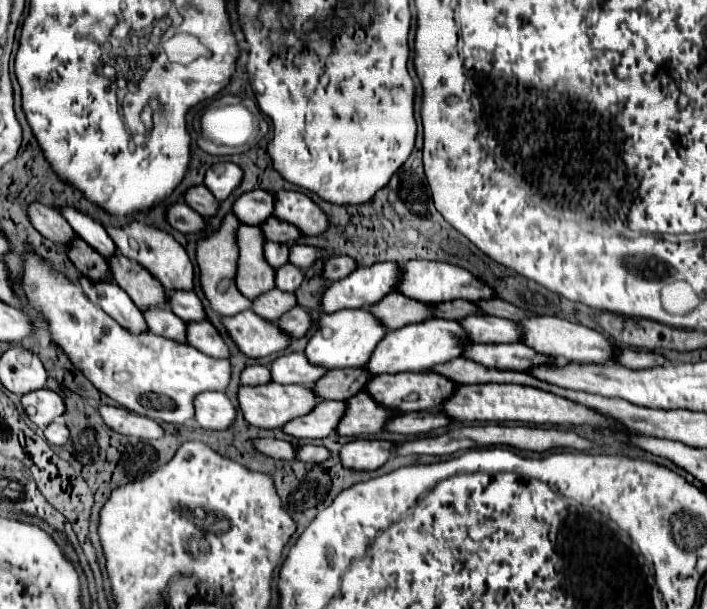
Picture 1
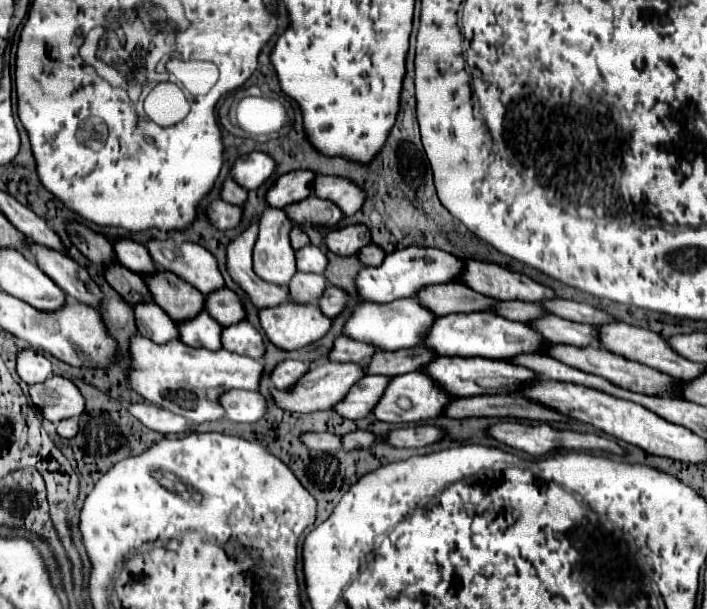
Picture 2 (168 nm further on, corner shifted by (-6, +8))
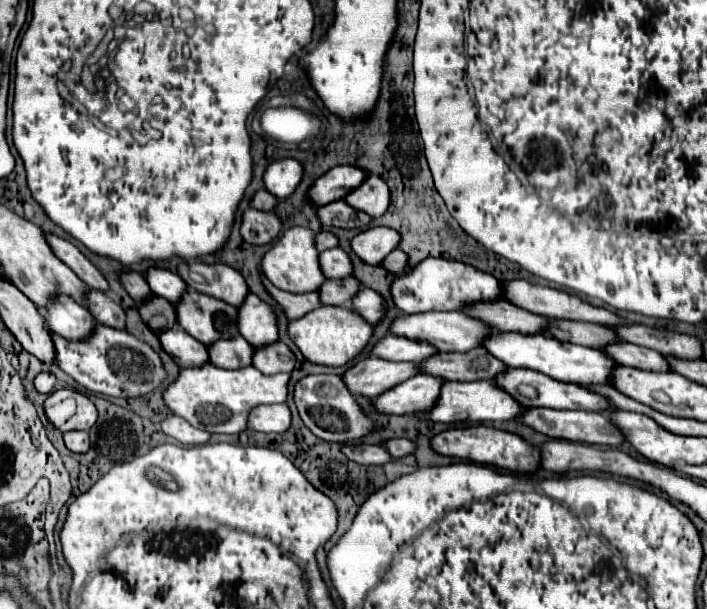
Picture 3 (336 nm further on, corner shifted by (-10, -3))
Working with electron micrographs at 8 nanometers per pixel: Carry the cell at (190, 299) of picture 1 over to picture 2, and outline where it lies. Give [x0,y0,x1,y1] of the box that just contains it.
[205,288,245,326]

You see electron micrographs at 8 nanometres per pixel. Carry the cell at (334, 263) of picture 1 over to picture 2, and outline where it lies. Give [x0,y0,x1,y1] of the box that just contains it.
[357,244,385,266]

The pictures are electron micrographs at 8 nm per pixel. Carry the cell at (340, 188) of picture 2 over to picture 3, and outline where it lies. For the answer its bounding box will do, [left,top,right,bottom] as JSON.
[345,177,391,217]

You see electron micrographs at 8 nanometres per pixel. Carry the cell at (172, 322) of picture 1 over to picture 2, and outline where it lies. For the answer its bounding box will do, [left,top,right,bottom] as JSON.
[179,312,223,350]

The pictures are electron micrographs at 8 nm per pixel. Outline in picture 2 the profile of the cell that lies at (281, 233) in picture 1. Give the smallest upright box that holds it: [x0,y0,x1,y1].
[285,196,341,228]

